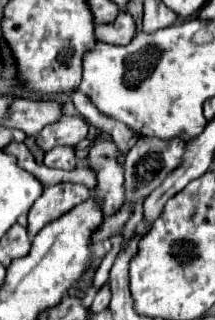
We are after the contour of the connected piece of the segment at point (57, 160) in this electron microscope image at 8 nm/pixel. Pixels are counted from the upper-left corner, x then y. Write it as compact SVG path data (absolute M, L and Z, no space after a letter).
M59 145L53 147L51 151L45 153L45 165L47 167L55 167L55 169L75 169L77 157L75 157L75 149L67 147L67 145Z

